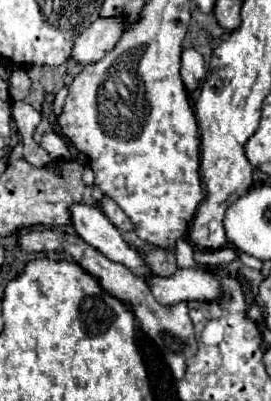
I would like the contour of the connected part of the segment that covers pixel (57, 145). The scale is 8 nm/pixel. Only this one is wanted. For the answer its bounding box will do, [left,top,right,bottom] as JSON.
[41,132,71,160]

